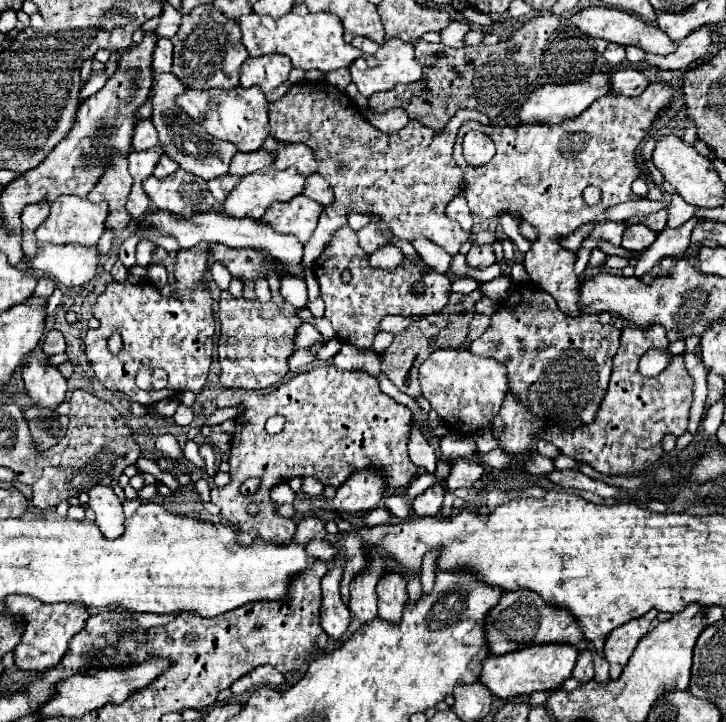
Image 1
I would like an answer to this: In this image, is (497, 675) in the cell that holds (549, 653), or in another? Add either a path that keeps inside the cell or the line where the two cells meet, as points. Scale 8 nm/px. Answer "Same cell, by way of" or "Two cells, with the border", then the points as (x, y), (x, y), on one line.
Same cell, by way of (523, 665)

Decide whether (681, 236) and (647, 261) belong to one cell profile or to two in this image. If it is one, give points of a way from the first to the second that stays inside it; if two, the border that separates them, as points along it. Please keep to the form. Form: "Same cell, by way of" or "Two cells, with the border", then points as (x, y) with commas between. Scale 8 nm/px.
Same cell, by way of (664, 248)

